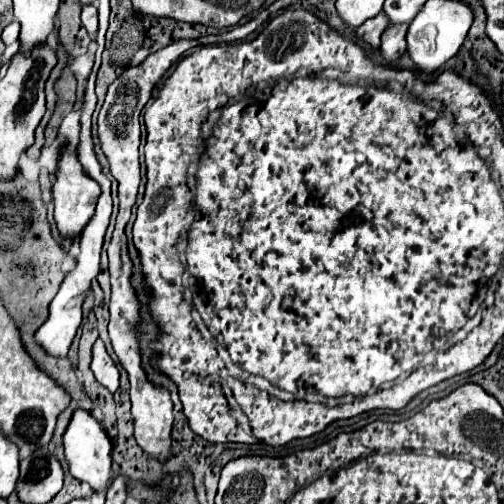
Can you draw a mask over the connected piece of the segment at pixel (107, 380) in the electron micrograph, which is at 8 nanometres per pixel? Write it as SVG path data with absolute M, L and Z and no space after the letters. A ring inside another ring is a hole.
M98 338L94 348L92 348L92 372L96 376L96 380L106 386L110 392L118 390L118 368L114 364L114 360L108 356L102 340Z

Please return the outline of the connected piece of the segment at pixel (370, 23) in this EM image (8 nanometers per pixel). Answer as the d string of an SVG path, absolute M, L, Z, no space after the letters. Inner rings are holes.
M380 12L378 16L366 20L362 26L358 26L356 28L356 34L376 50L376 48L380 48L380 36L386 30L388 24L390 24L388 16L384 12Z

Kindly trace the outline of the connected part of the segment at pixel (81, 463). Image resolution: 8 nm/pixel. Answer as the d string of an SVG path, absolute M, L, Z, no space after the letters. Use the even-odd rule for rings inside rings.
M78 410L72 416L72 422L64 434L64 448L66 448L66 460L70 464L70 474L80 480L90 484L94 492L104 490L110 484L112 478L112 442L108 434L104 432L102 424L86 410Z

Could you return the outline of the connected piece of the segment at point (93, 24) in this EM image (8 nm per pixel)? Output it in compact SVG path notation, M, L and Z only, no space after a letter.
M88 4L82 8L82 26L88 30L90 38L96 38L98 32L98 10L94 4Z

